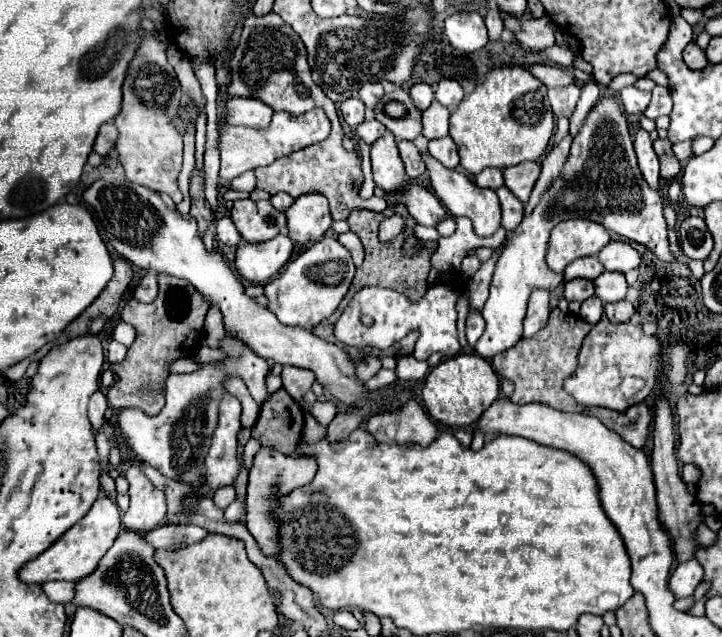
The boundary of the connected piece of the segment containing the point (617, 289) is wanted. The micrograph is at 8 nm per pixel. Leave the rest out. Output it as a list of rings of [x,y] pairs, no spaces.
[[[605,270],[595,282],[595,294],[607,304],[607,302],[619,302],[627,294],[627,282],[625,276],[619,272]]]

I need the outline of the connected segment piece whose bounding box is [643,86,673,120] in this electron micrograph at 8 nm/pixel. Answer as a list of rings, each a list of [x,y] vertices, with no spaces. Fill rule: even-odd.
[[[655,86],[653,88],[653,100],[651,104],[647,106],[647,110],[643,112],[647,118],[655,120],[657,116],[663,116],[663,114],[669,114],[671,112],[671,96],[669,96],[669,90],[667,88],[661,88],[661,86]]]

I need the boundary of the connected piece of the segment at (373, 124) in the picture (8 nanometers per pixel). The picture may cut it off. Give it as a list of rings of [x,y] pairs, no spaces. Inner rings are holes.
[[[365,120],[361,126],[355,128],[355,132],[365,144],[373,144],[379,136],[383,136],[385,126],[379,120]]]

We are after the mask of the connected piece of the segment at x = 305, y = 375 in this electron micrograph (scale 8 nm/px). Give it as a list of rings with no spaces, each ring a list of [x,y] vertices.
[[[283,366],[281,372],[283,378],[283,388],[289,392],[291,398],[301,398],[305,396],[305,392],[311,388],[311,384],[315,382],[313,372],[303,370],[303,368],[295,368],[295,366]]]

